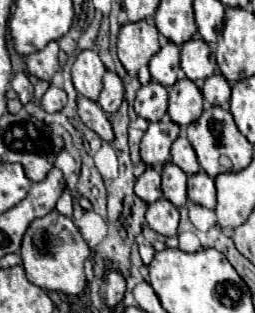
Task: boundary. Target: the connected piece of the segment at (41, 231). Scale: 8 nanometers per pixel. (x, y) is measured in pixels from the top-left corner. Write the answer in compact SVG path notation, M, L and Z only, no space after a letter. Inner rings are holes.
M49 212L43 218L37 218L31 222L31 226L25 232L23 244L21 244L21 258L23 268L27 272L27 280L45 292L63 292L67 296L83 296L87 288L87 276L85 276L85 260L91 260L91 248L83 240L79 228L73 224L71 218ZM61 232L67 232L67 242L61 240Z

